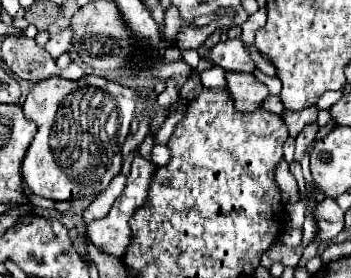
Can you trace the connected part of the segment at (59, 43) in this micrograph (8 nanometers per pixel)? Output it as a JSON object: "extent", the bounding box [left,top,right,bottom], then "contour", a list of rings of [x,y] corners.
{"extent":[44,27,72,59],"contour":[[[66,27],[64,31],[60,31],[60,33],[56,33],[54,37],[48,39],[48,43],[44,45],[44,49],[50,53],[50,57],[58,59],[62,53],[70,51],[70,47],[72,47],[70,41],[72,41],[72,31],[70,31],[70,27]]]}

